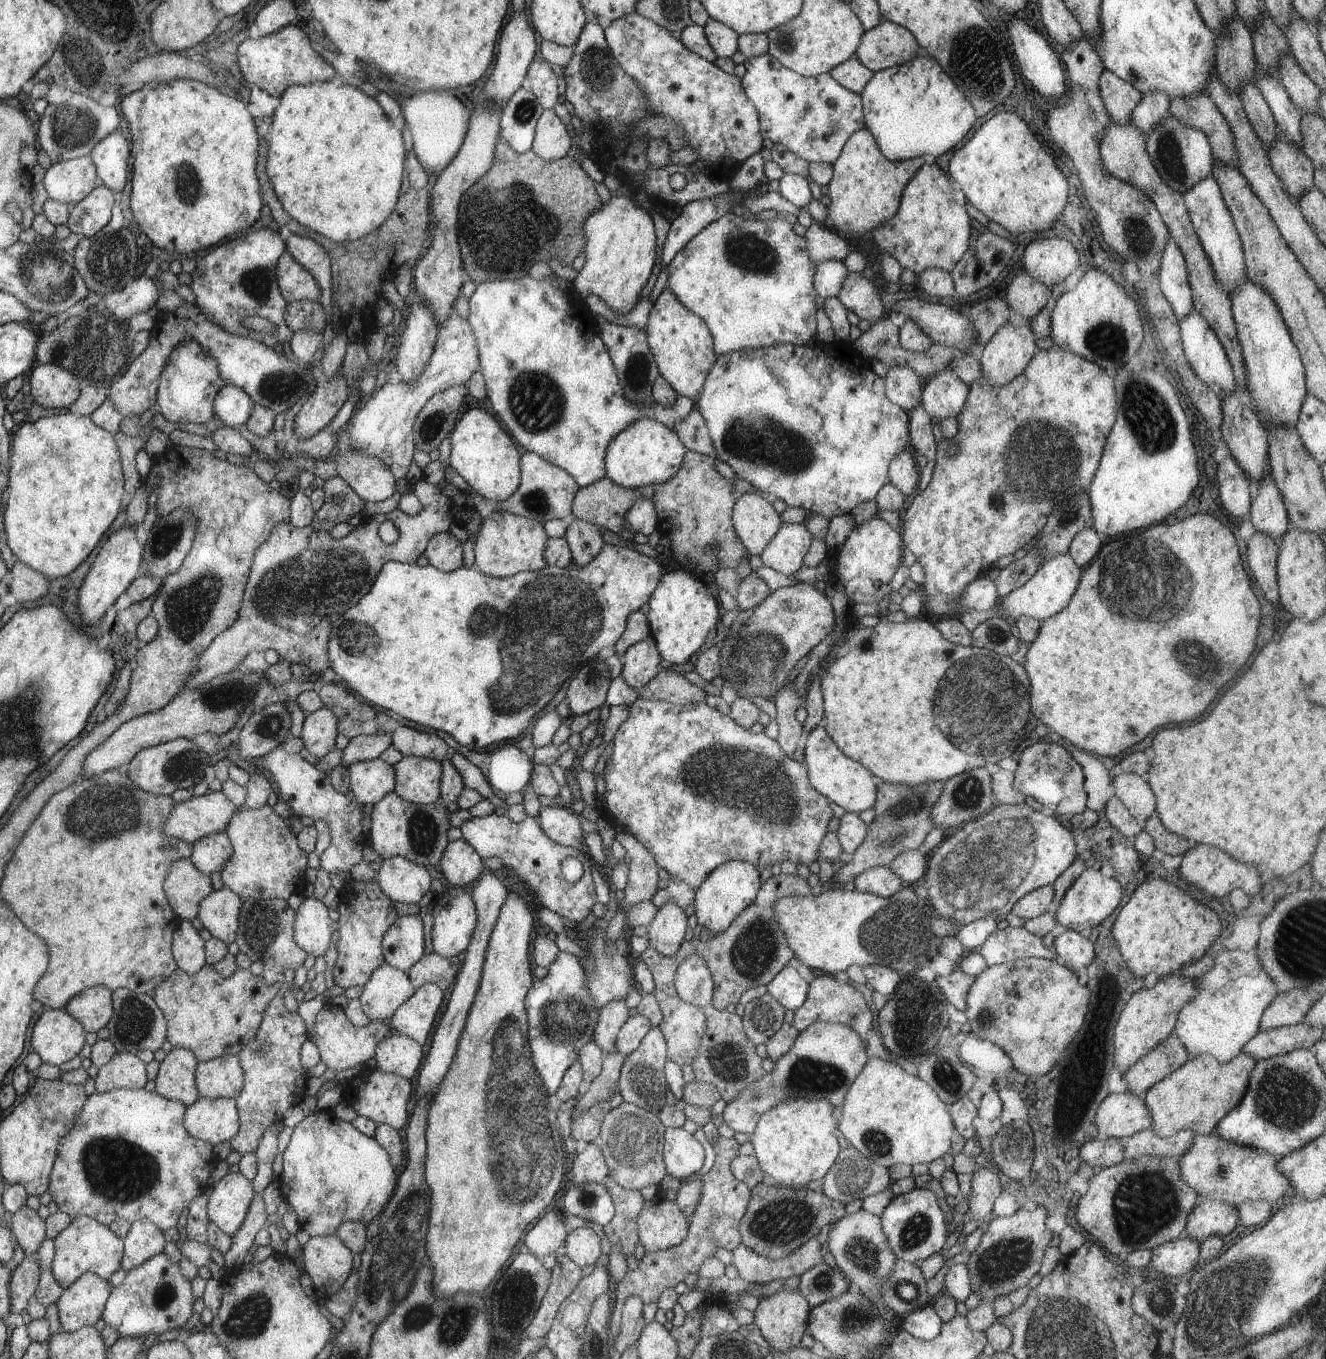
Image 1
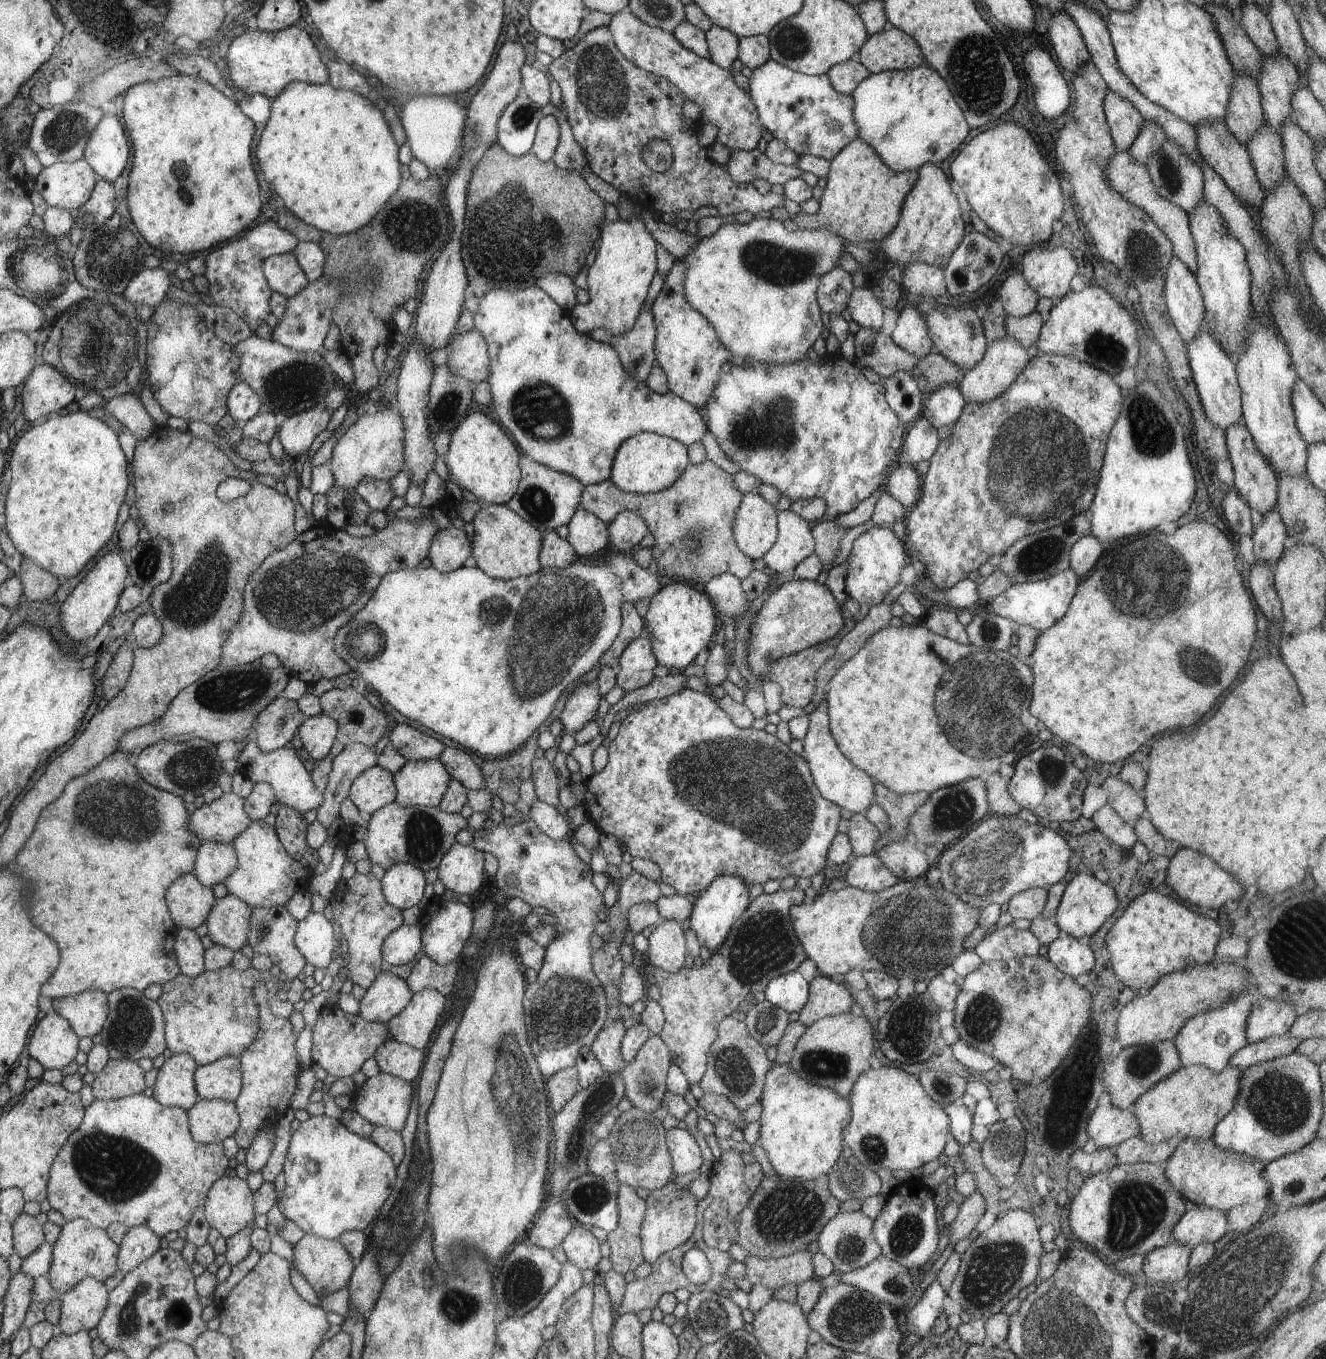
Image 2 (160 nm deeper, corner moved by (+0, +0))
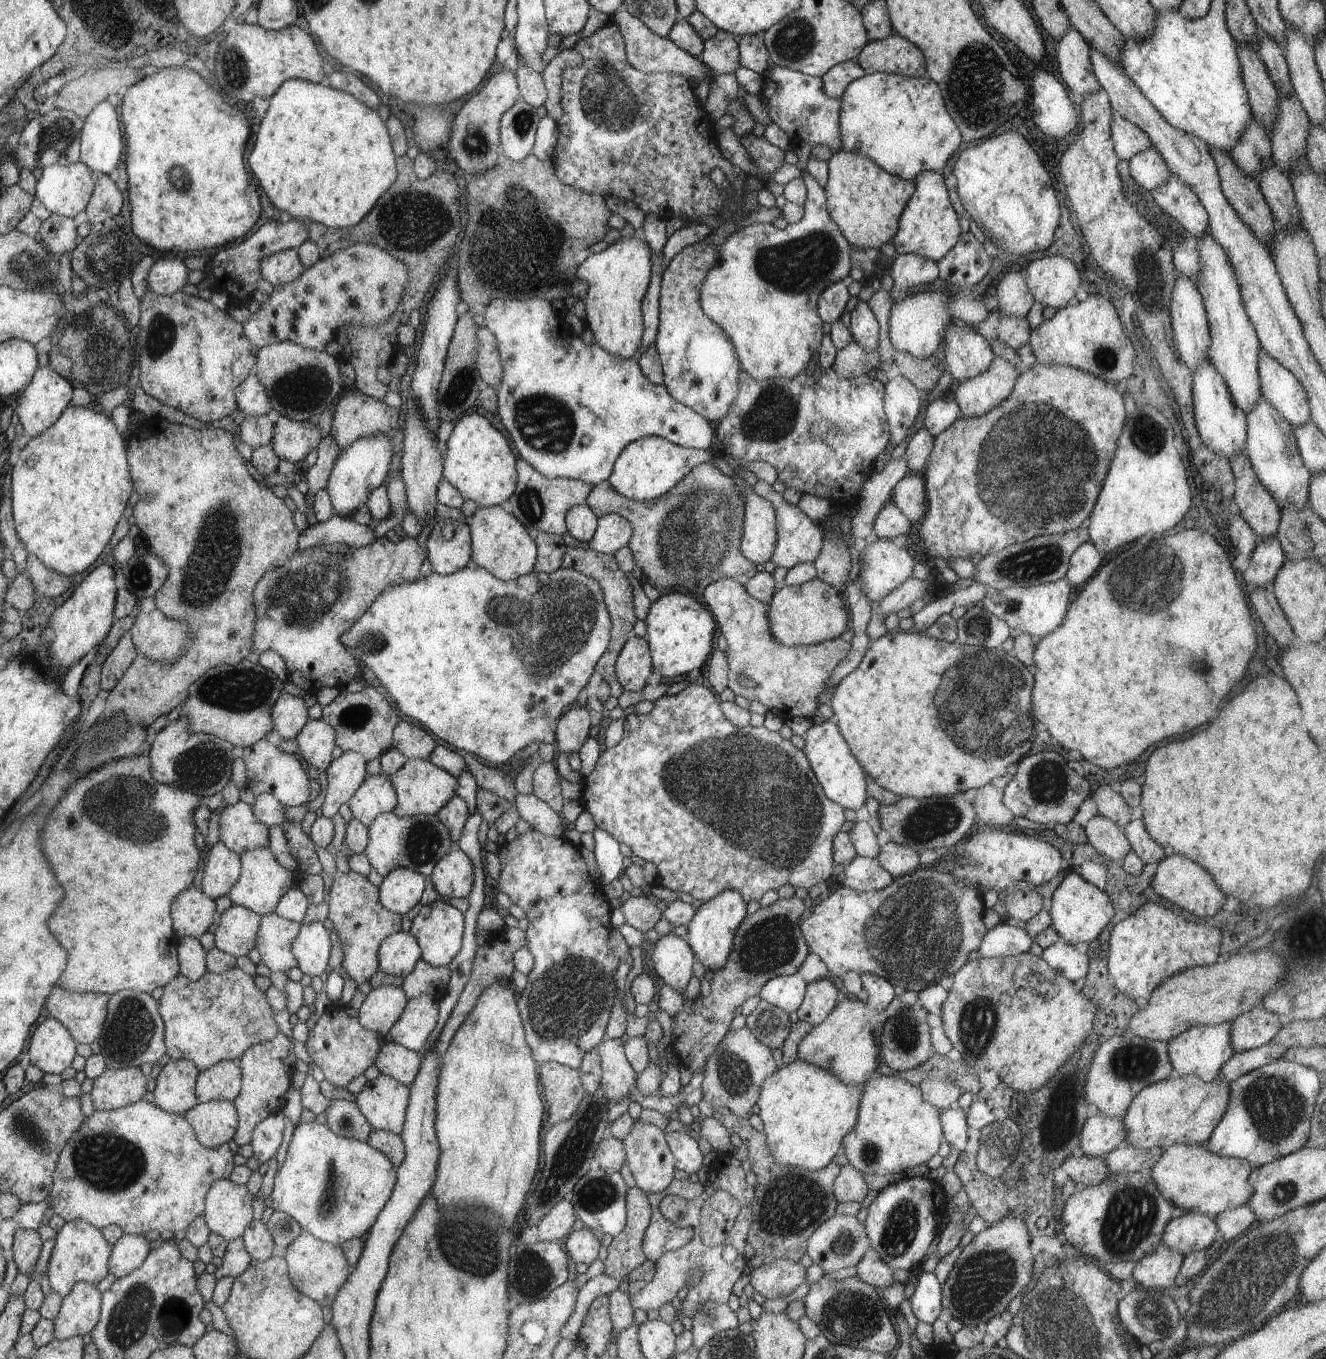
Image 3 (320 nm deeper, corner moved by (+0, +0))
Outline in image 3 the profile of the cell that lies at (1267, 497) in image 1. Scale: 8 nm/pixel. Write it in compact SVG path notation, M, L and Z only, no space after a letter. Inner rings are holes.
M1276 536L1260 539L1249 559L1249 566L1242 573L1249 590L1272 588L1275 576L1286 562Z

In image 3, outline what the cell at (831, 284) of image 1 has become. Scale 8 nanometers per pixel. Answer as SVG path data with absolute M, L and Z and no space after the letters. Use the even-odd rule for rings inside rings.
M849 278L838 280L826 286L817 301L817 312L823 322L834 323L846 312L846 304L851 300L848 293Z

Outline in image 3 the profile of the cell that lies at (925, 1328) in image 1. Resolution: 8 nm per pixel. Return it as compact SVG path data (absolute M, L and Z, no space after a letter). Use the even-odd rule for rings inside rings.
M923 1272L918 1278L914 1296L910 1298L912 1312L919 1322L932 1325L944 1309L942 1286L938 1278L930 1272Z

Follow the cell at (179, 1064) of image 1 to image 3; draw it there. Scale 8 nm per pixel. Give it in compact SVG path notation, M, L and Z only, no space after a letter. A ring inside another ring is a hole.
M181 1059L170 1061L156 1078L154 1089L154 1105L166 1112L184 1115L199 1104L194 1094L196 1076L200 1076L197 1065L193 1061Z

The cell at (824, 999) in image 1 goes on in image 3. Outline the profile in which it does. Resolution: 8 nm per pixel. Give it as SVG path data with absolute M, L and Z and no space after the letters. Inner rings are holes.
M827 978L807 983L804 1001L796 1010L799 1021L808 1022L812 1027L822 1024L841 998L838 988Z

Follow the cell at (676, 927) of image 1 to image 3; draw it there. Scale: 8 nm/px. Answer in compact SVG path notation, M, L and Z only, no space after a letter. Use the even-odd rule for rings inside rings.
M674 931L660 936L655 943L652 952L654 972L677 993L684 992L688 982L692 980L692 952L689 942L674 936Z

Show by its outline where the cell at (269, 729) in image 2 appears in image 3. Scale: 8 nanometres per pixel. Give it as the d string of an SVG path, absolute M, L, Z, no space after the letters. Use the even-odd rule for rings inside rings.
M281 694L273 707L274 730L282 740L294 739L308 723L309 714L303 698Z

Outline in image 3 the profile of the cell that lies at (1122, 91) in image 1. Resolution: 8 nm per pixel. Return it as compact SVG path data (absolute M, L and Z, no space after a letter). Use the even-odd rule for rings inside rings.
M1112 113L1111 116L1110 132L1113 148L1119 160L1130 161L1132 156L1151 146L1149 137L1136 124L1116 113Z

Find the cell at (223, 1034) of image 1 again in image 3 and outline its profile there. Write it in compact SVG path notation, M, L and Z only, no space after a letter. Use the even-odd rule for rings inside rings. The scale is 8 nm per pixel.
M237 967L220 974L206 972L196 981L179 974L163 989L162 998L158 1000L159 1012L164 1020L165 1048L171 1061L187 1059L193 1061L202 1071L208 1070L222 1060L237 1061L251 1047L266 1043L266 1040L273 1040L280 1031L274 1012L268 1006L266 994L256 988L251 975L244 974Z

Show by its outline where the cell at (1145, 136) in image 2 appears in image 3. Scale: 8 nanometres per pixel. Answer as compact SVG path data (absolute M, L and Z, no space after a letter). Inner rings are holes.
M1153 145L1132 156L1128 168L1132 179L1146 191L1162 186L1162 182L1170 178L1171 174L1160 152Z

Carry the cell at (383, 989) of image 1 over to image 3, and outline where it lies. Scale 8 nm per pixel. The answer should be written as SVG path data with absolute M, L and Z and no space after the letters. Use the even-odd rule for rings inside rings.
M384 984L372 989L359 1009L361 1024L373 1032L388 1036L405 1013L408 997L405 990L398 986Z

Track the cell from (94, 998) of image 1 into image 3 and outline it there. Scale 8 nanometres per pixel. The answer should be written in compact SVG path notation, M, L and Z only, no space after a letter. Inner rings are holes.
M58 986L50 994L46 1010L69 1029L78 1043L90 1045L102 1034L109 997L104 993L68 992Z

